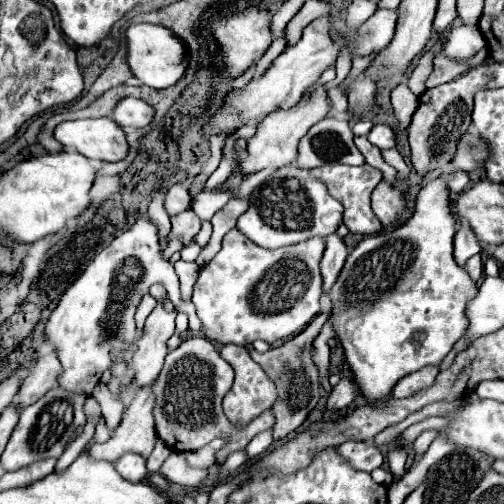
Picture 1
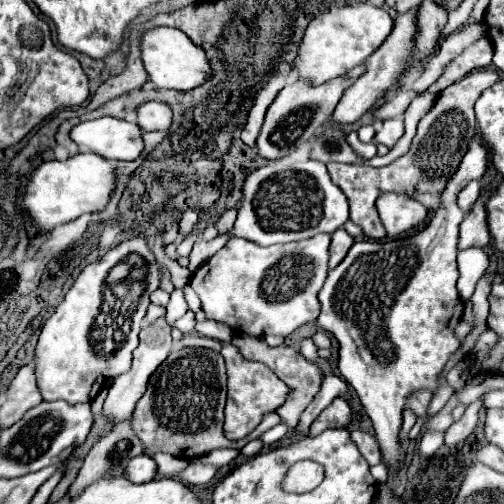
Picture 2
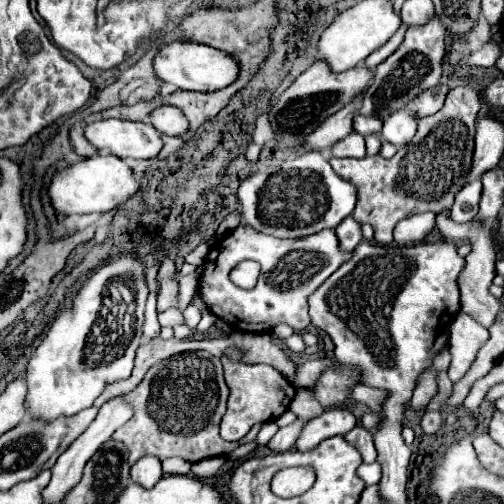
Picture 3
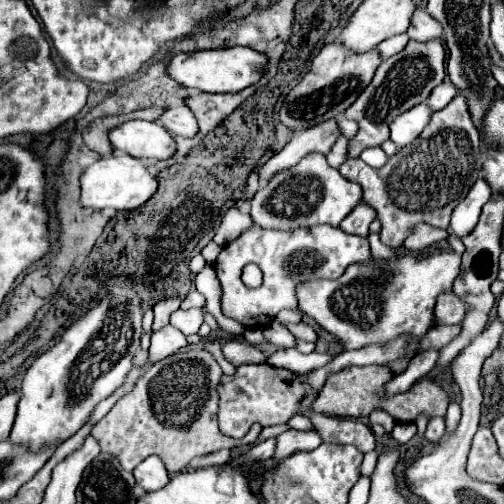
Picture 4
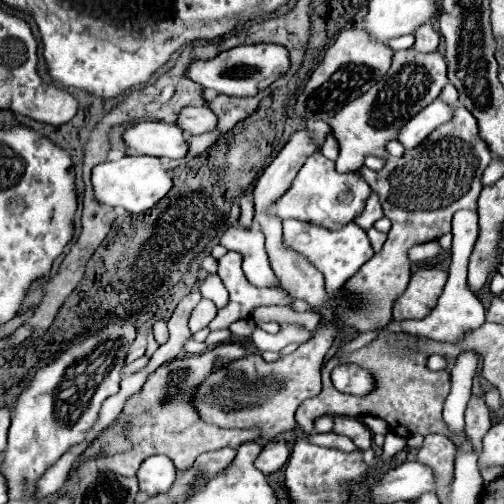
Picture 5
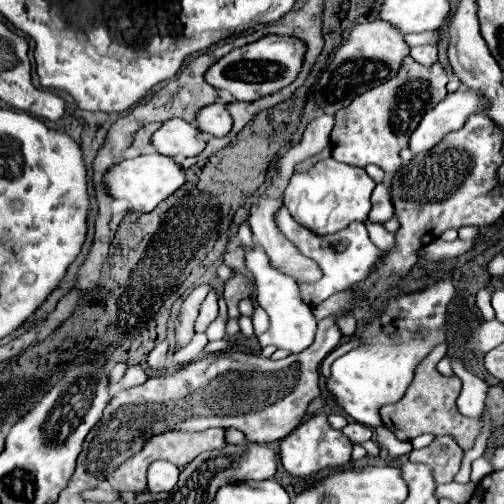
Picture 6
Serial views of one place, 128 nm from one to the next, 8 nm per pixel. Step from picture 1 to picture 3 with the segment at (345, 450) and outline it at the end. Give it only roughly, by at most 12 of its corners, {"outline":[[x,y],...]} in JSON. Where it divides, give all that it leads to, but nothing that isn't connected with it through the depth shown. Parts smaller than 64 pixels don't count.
{"outline":[[362,426],[346,434],[364,462],[376,462],[374,438]]}

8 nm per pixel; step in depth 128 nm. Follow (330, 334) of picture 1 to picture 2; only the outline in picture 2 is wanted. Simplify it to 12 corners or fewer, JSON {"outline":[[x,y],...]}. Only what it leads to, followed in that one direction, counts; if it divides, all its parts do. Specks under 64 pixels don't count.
{"outline":[[310,338],[300,342],[300,352],[310,362],[318,360],[316,346]]}

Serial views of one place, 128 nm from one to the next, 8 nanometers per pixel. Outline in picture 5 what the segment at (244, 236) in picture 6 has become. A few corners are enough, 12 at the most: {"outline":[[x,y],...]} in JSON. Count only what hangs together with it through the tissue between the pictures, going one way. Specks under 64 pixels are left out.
{"outline":[[240,198],[240,226],[252,228],[252,198]]}

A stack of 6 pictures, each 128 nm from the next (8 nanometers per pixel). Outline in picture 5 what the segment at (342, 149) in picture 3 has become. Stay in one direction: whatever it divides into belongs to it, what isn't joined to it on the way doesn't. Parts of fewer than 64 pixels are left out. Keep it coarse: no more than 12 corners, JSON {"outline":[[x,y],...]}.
{"outline":[[332,134],[322,146],[322,154],[330,160],[338,156],[338,142]]}

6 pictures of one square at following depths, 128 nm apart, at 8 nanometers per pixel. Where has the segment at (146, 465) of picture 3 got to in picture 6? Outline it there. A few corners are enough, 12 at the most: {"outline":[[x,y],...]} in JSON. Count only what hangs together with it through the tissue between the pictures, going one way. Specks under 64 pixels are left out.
{"outline":[[158,460],[148,470],[148,490],[168,492],[180,468]]}

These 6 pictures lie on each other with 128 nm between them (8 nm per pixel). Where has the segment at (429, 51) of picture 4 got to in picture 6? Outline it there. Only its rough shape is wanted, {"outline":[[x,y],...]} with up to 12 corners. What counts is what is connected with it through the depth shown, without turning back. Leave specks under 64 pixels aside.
{"outline":[[440,64],[336,112],[332,158],[392,176],[424,114],[448,94]]}

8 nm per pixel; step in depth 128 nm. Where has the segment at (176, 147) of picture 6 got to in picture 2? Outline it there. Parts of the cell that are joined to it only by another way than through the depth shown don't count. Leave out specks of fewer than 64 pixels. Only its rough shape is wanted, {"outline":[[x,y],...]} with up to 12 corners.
{"outline":[[118,118],[80,122],[72,140],[110,160],[144,150],[138,124]]}

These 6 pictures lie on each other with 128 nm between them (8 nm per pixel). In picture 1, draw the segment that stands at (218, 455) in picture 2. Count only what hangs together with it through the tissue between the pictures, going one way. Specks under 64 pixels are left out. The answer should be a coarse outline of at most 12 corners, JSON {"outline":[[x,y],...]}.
{"outline":[[212,440],[200,452],[188,452],[188,464],[210,468],[216,464],[214,454],[224,446]]}

